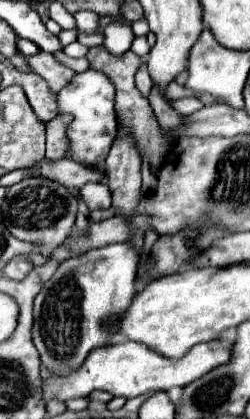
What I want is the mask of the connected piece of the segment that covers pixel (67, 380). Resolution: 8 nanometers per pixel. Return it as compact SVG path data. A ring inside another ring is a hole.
M124 341L124 343L112 343L106 347L98 347L92 351L80 369L74 369L68 377L50 375L46 381L42 381L42 397L44 399L58 399L62 403L78 397L88 397L92 391L102 389L112 395L120 397L138 397L144 393L156 393L156 391L168 391L172 387L184 387L208 371L212 371L218 365L224 365L230 359L230 345L220 341L208 341L194 345L184 357L180 359L166 359L148 349L142 343L136 341Z

